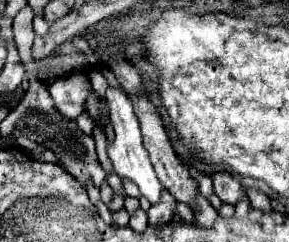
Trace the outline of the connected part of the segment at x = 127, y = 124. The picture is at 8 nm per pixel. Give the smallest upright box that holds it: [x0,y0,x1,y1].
[104,86,162,204]

